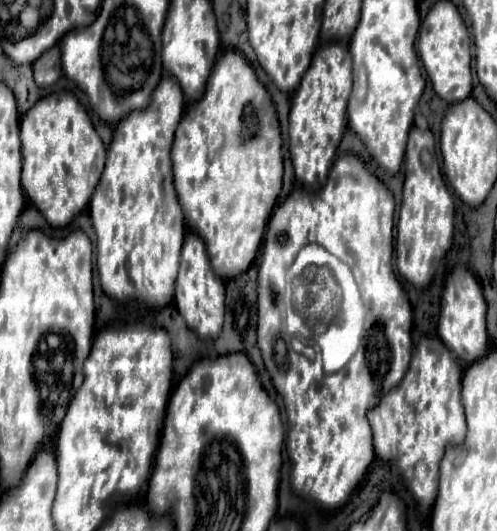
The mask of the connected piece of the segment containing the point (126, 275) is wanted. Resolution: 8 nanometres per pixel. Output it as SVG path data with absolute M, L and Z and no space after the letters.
M163 75L159 85L155 87L149 103L145 109L139 109L139 111L131 111L127 113L113 129L113 139L109 143L109 149L107 149L107 163L105 163L105 171L101 175L101 181L97 183L95 191L93 191L93 197L91 197L91 203L89 203L89 211L91 211L91 221L93 221L93 227L95 227L95 233L97 233L97 269L99 269L99 279L101 279L101 287L105 293L109 293L111 297L115 299L121 299L121 301L127 301L127 299L139 299L151 307L161 307L161 305L169 305L173 301L173 291L175 291L175 275L177 275L177 269L179 269L179 253L181 253L181 245L183 245L183 239L185 239L185 217L183 217L183 211L181 211L181 205L179 205L179 199L177 199L177 191L175 191L175 185L173 185L173 171L171 171L171 139L175 135L175 127L179 125L179 115L183 115L183 105L185 103L185 97L183 97L183 91L179 91L179 83L175 83L175 79L171 79L171 75Z

